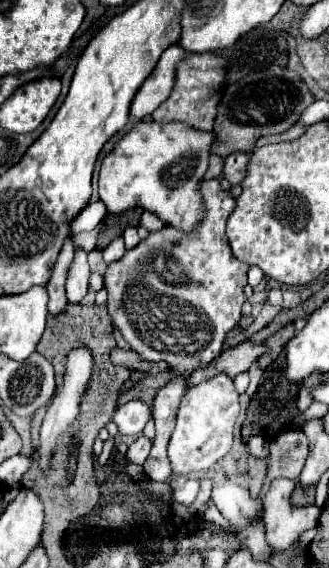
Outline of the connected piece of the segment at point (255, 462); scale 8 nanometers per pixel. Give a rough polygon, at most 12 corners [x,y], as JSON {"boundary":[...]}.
{"boundary":[[248,458],[248,490],[252,498],[260,494],[266,464]]}

